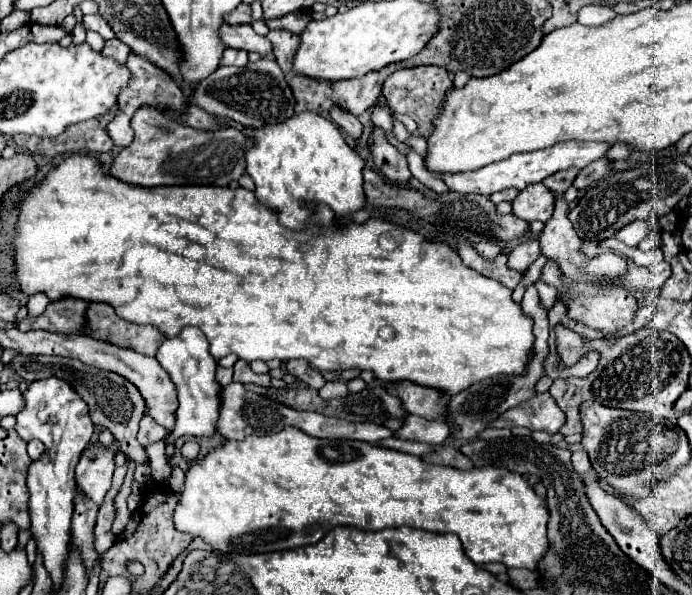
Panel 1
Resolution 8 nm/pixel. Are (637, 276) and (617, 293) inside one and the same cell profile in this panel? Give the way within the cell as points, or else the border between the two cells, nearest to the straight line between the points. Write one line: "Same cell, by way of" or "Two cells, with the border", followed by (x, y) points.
Two cells, with the border (620, 335), (621, 330), (627, 324), (632, 323), (638, 310), (636, 298), (626, 289), (623, 282), (623, 278), (627, 273), (626, 258)

